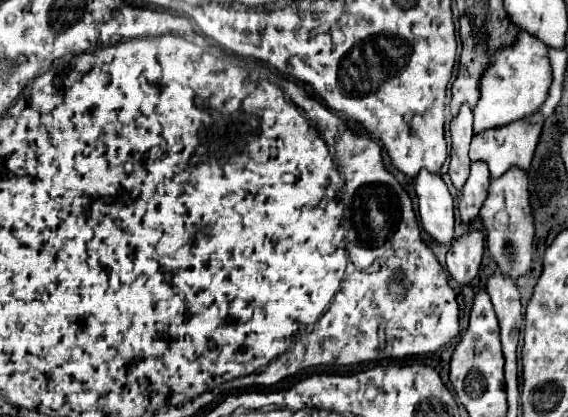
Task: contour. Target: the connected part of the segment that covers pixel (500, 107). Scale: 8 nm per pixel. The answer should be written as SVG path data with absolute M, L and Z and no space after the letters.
M520 31L512 45L500 49L492 57L490 65L484 69L480 77L480 99L474 107L474 133L508 125L510 121L522 119L540 109L540 105L548 97L550 81L552 69L546 45L528 31Z

